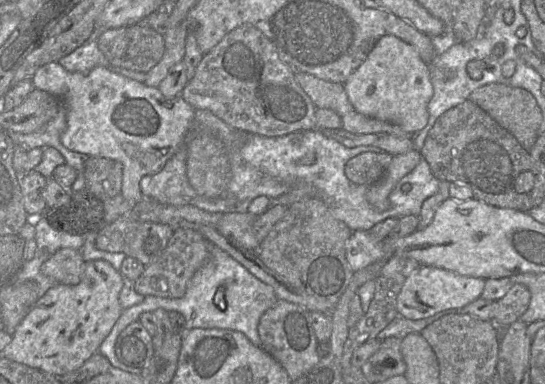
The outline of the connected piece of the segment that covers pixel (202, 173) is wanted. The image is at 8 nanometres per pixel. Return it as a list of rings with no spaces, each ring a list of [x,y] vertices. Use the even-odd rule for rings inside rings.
[[[192,124],[189,128],[189,131],[188,131],[188,133],[185,137],[185,140],[184,140],[182,146],[166,162],[164,168],[156,175],[144,176],[144,177],[141,178],[139,185],[140,185],[140,190],[141,190],[141,194],[142,194],[143,197],[149,197],[149,198],[157,200],[158,202],[160,202],[162,204],[172,205],[172,206],[177,206],[177,207],[191,205],[191,206],[197,207],[201,210],[204,210],[204,211],[210,212],[210,213],[221,213],[221,214],[224,214],[224,213],[246,213],[246,212],[248,212],[248,207],[251,204],[251,202],[259,196],[267,196],[267,197],[271,198],[272,200],[275,200],[278,197],[285,194],[286,192],[288,192],[289,189],[292,186],[294,186],[296,184],[305,184],[305,185],[311,186],[317,192],[317,195],[318,195],[317,197],[325,200],[330,205],[332,215],[335,218],[343,221],[346,225],[348,225],[348,227],[352,231],[355,231],[355,230],[369,231],[376,224],[384,221],[387,218],[398,218],[398,219],[400,219],[401,217],[405,217],[405,216],[409,216],[409,215],[419,216],[423,202],[427,198],[438,193],[439,189],[440,189],[440,180],[437,179],[434,176],[434,174],[432,173],[430,164],[425,159],[422,158],[420,160],[420,162],[418,163],[418,165],[410,173],[405,175],[397,183],[395,188],[390,193],[390,195],[389,195],[389,201],[390,201],[389,209],[387,209],[385,211],[378,211],[371,206],[371,204],[368,202],[368,200],[366,198],[366,192],[367,192],[369,186],[357,185],[357,184],[351,182],[345,174],[345,166],[350,159],[352,159],[353,157],[355,157],[359,154],[362,154],[362,153],[365,153],[365,152],[375,152],[375,153],[384,152],[379,147],[375,147],[375,146],[370,145],[370,146],[357,146],[357,147],[354,147],[354,148],[348,148],[348,147],[342,145],[341,143],[337,142],[336,140],[326,137],[322,133],[322,131],[320,131],[320,130],[311,130],[311,131],[303,131],[303,133],[293,132],[293,133],[290,133],[290,134],[282,136],[282,137],[263,137],[263,136],[260,136],[260,135],[257,135],[257,134],[245,134],[246,137],[245,137],[244,141],[241,144],[239,144],[238,137],[237,137],[237,144],[235,144],[234,148],[232,147],[231,150],[229,150],[227,148],[227,146],[225,146],[223,141],[220,140],[214,133],[200,133],[200,134],[195,134],[195,135],[189,134],[191,127],[192,127]],[[309,152],[313,152],[315,154],[315,157],[316,157],[315,162],[312,165],[299,165],[299,160]],[[406,183],[412,185],[411,191],[408,192],[408,193],[405,193],[403,191],[404,184],[406,184]]]

